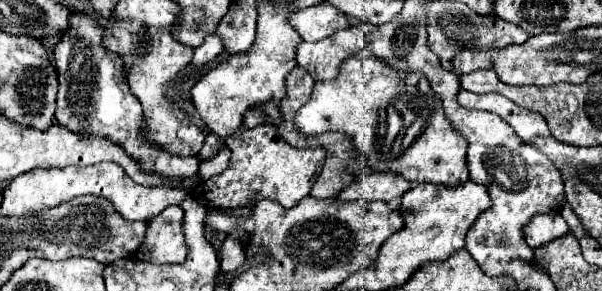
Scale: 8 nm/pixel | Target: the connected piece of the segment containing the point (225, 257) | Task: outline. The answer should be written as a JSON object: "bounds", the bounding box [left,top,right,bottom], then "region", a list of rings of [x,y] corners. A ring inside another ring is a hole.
{"bounds":[220,237,246,273],"region":[[[226,237],[226,239],[222,241],[220,259],[222,259],[222,271],[224,271],[224,273],[236,271],[236,269],[246,261],[244,245],[240,245],[240,241],[236,241],[234,237]]]}

